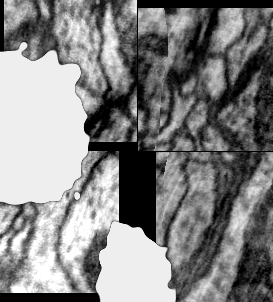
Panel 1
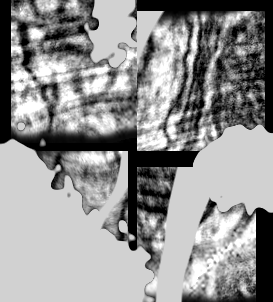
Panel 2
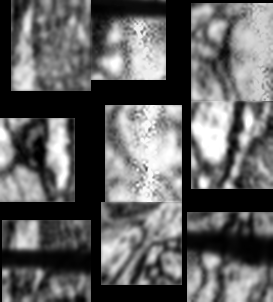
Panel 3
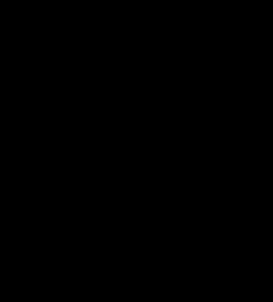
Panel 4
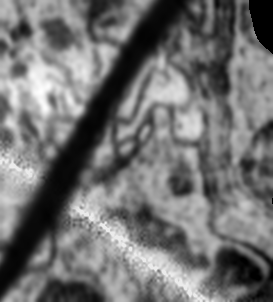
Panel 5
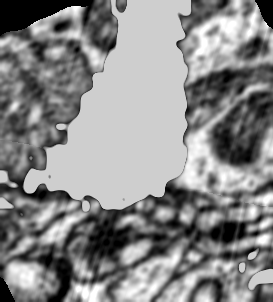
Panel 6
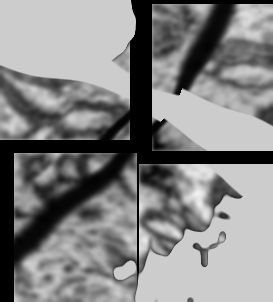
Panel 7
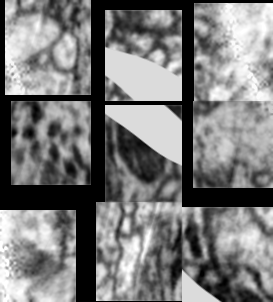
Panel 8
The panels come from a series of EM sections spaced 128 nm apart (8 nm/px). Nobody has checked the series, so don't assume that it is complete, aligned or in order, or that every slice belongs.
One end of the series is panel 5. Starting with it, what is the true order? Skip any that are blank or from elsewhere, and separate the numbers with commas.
5, 8, 3, 2, 1, 6, 7

